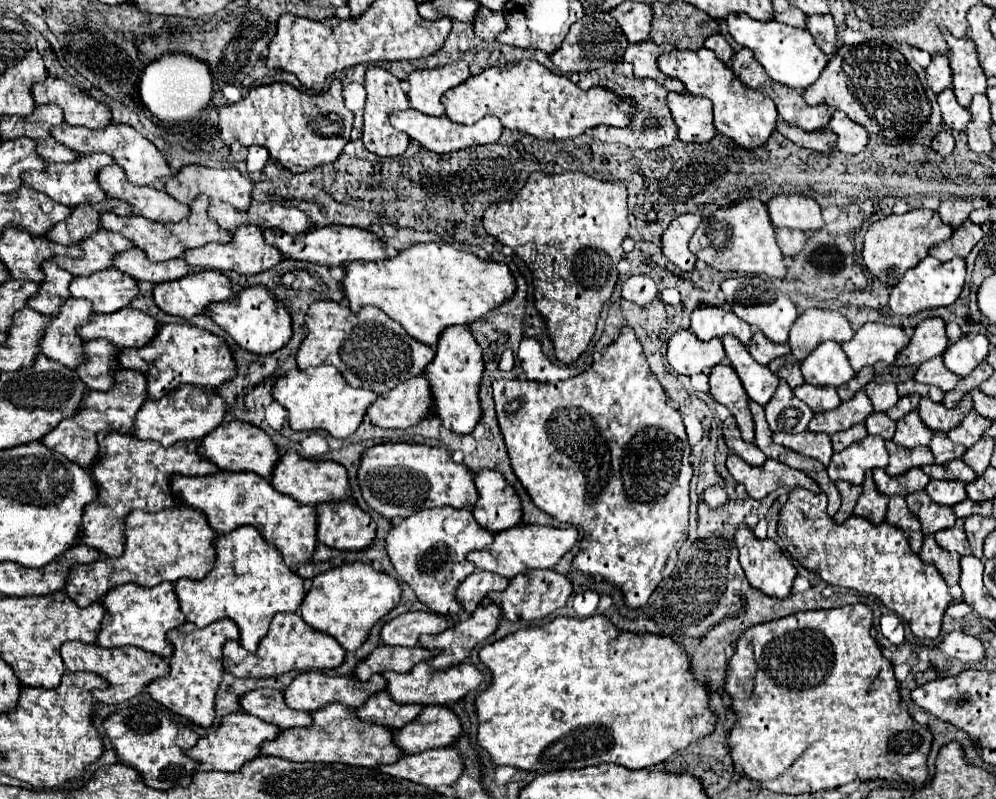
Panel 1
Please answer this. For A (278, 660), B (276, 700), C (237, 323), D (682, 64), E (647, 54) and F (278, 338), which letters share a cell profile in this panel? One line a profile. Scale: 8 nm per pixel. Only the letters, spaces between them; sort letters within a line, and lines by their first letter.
A
B
C F
D
E

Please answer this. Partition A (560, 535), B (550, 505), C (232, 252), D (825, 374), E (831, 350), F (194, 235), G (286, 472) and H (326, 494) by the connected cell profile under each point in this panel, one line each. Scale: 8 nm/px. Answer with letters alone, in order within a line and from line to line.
A
B
C
D E
F
G H

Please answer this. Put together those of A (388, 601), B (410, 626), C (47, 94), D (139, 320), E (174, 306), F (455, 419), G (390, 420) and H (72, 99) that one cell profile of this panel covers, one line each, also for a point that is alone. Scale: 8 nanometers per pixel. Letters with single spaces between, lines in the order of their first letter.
A
B
C H
D
E
F
G

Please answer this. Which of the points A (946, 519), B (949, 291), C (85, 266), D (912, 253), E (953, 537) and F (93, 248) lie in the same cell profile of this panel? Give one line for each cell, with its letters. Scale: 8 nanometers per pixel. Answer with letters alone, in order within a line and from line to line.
A
B
C F
D
E

